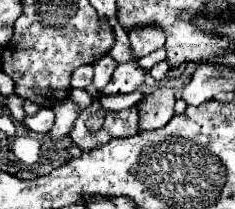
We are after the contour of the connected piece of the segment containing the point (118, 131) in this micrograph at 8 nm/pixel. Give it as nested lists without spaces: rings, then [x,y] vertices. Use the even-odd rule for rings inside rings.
[[[137,105],[121,111],[107,111],[103,117],[103,123],[107,125],[109,139],[113,137],[133,137],[139,133],[137,129]]]

